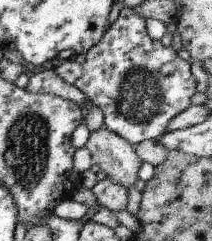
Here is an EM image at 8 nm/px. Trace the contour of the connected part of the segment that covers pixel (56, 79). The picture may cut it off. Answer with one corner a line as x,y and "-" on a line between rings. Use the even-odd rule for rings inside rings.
53,68
29,75
27,84
23,89
27,91
27,93
56,95
57,97
61,97
61,99
75,103
77,107
83,107
83,105
91,107
89,99
87,99
79,89
65,83
65,80
61,79
61,77
53,71

